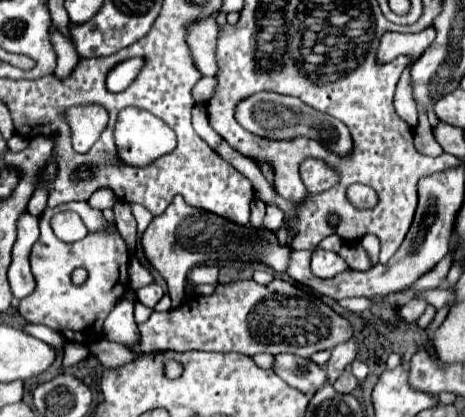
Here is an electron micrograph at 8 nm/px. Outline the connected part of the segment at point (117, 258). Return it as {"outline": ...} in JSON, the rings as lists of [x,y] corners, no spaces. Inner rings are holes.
{"outline":[[[71,201],[55,209],[45,209],[39,225],[41,225],[41,235],[31,251],[31,271],[35,275],[37,287],[29,297],[21,299],[19,313],[31,323],[39,323],[55,329],[67,341],[89,345],[91,341],[97,341],[103,337],[103,321],[107,319],[109,311],[115,307],[117,297],[123,295],[127,289],[129,251],[125,247],[125,241],[121,239],[119,233],[111,235],[103,231],[105,221],[101,211],[91,209],[83,201]],[[61,211],[75,211],[89,231],[87,237],[73,243],[65,243],[57,239],[51,229],[51,219],[55,213],[61,213]],[[77,267],[83,267],[89,271],[89,279],[79,287],[71,283],[71,273]]]}

